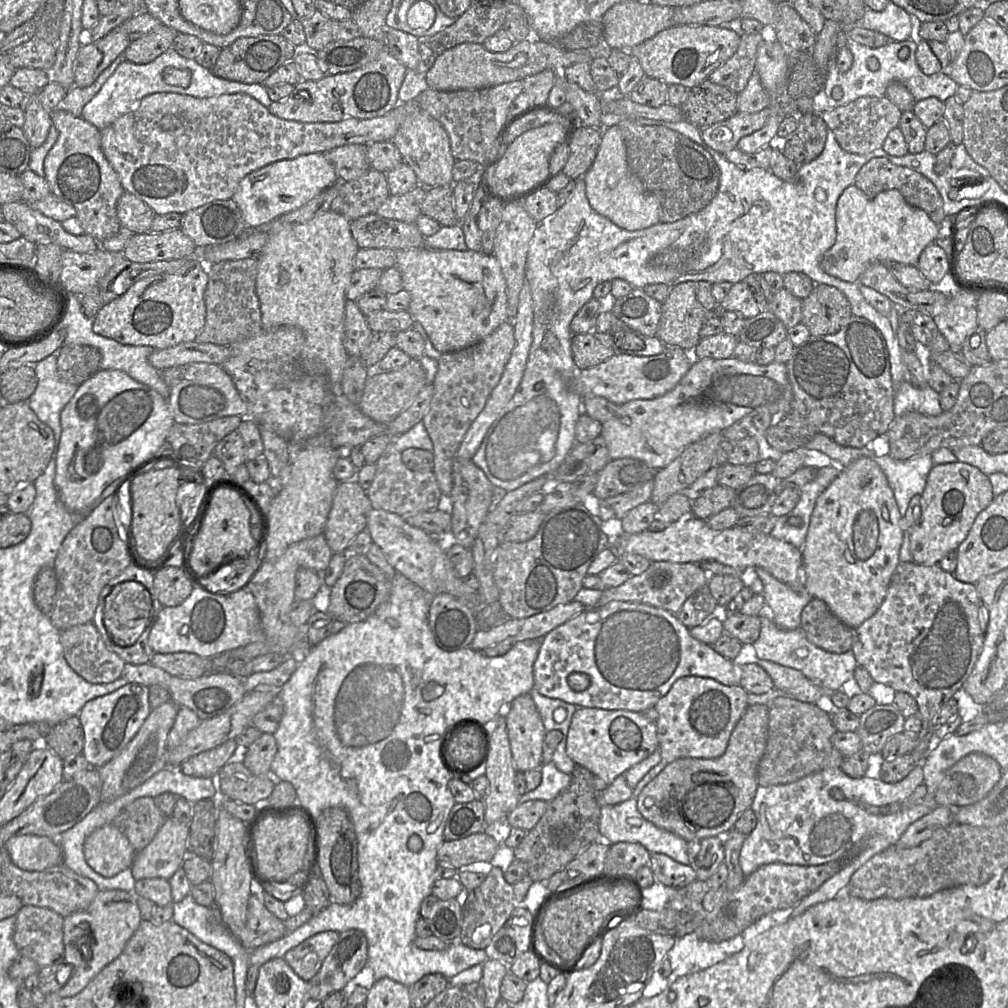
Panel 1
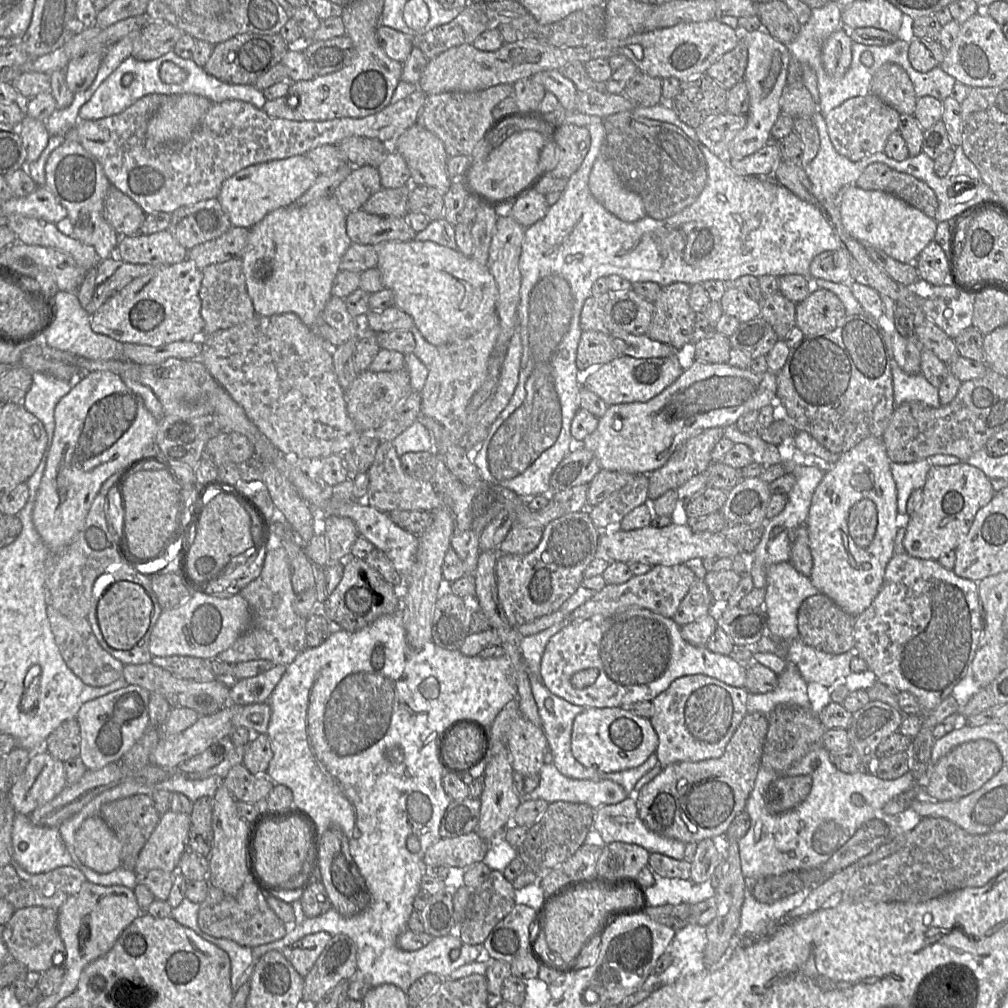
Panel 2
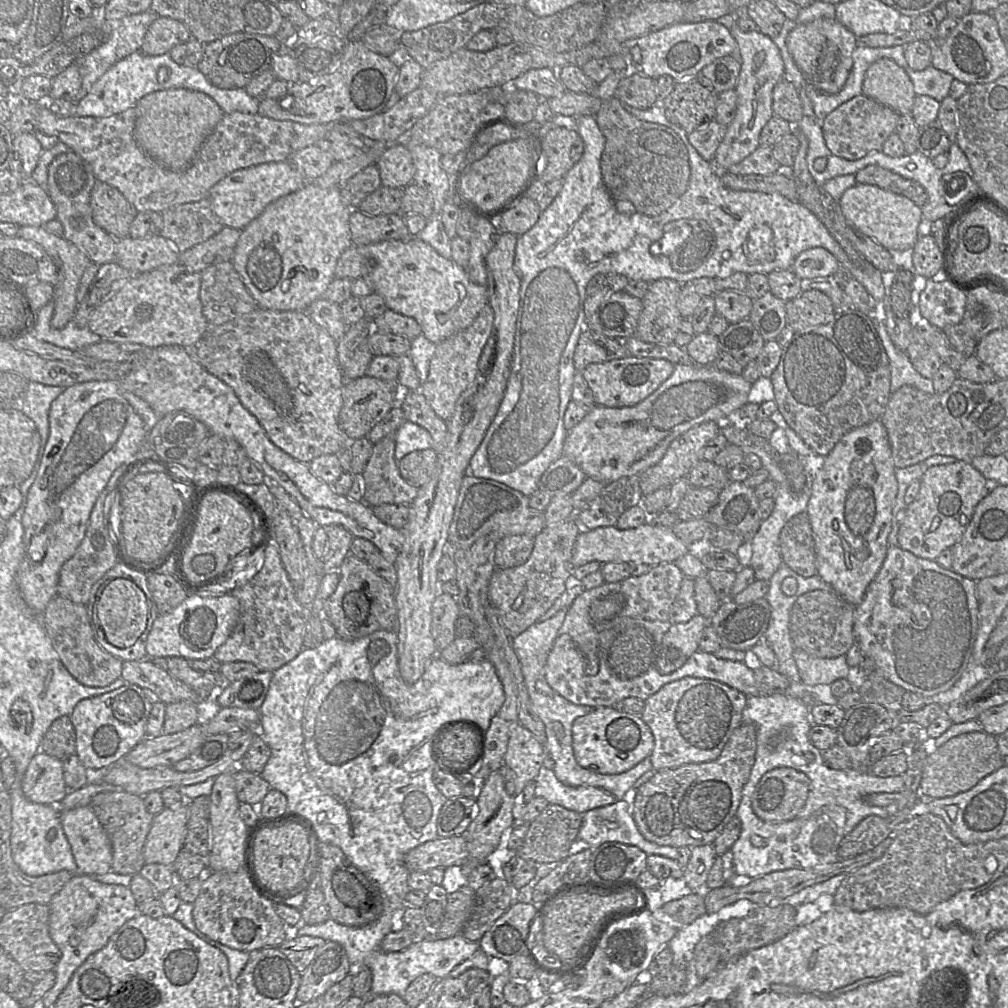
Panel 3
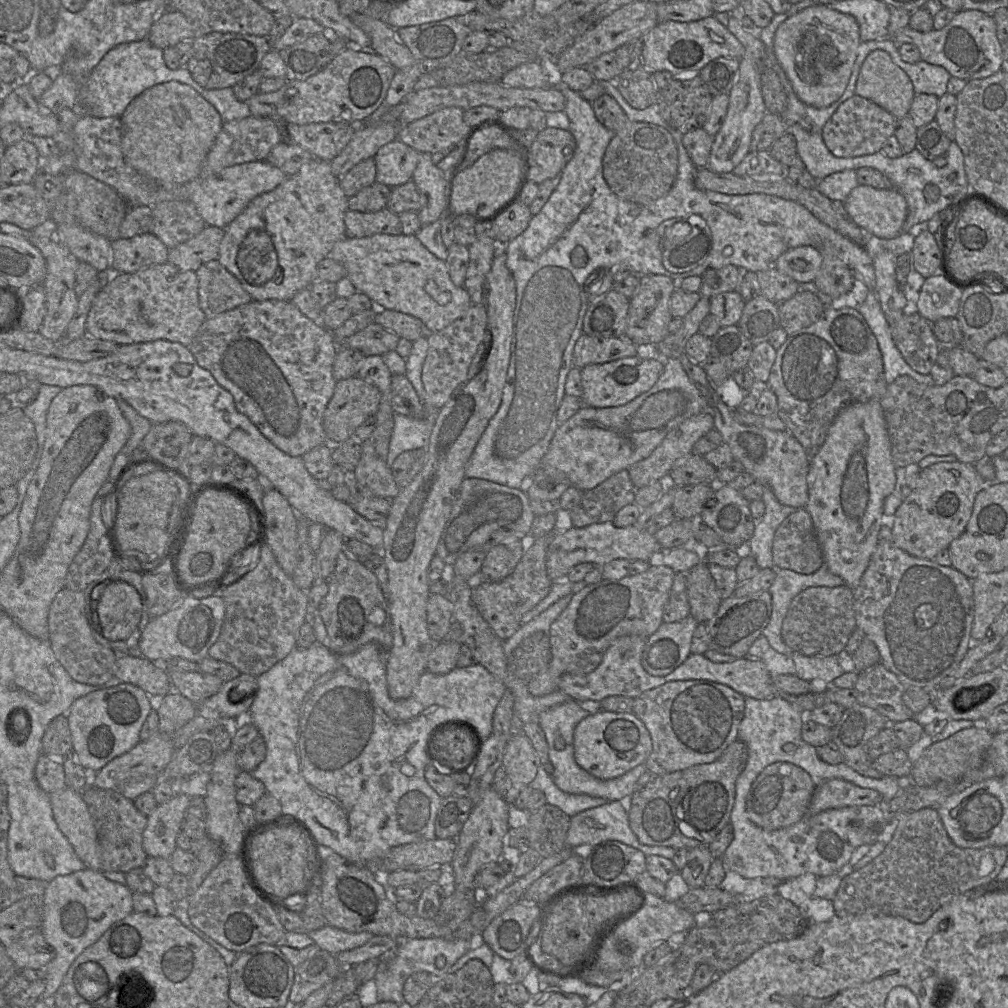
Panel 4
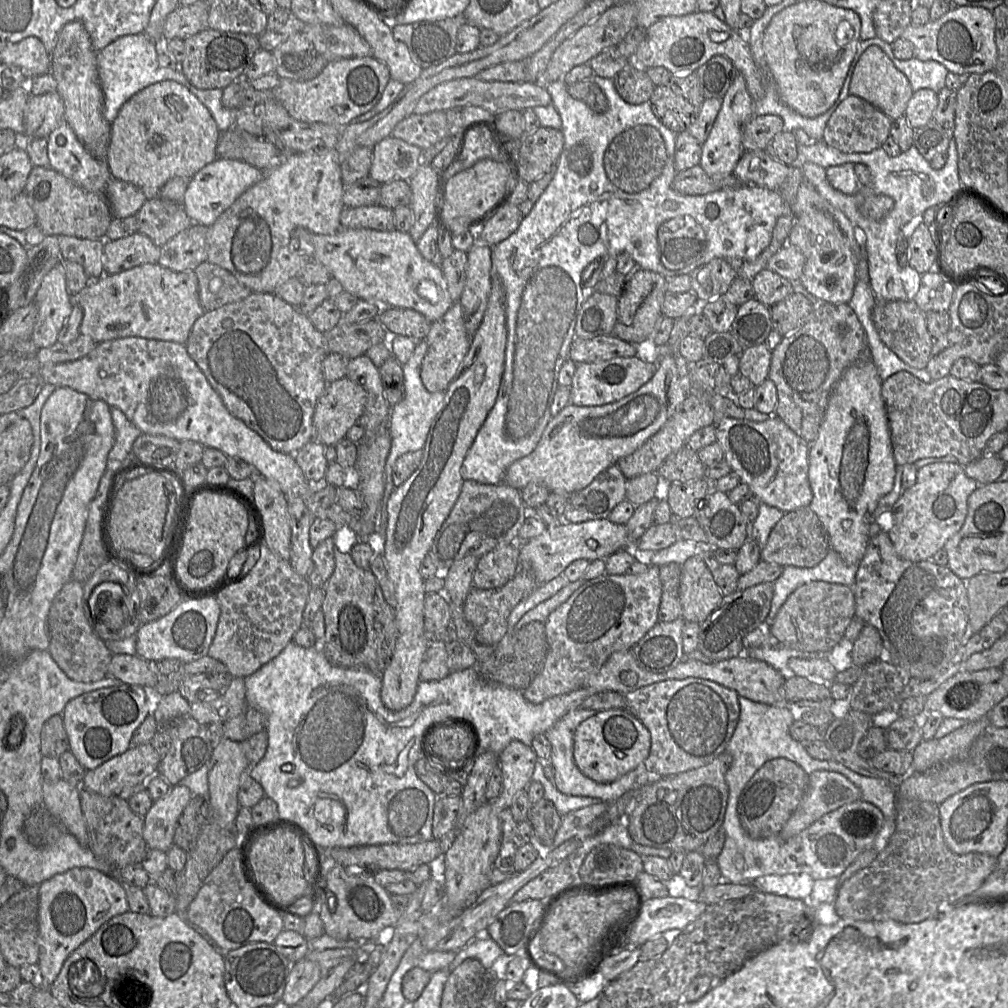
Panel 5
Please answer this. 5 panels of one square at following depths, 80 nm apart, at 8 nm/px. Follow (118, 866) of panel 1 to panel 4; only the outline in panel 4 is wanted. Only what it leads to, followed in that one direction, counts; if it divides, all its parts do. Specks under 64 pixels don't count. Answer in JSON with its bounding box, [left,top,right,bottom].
[49,786,101,871]

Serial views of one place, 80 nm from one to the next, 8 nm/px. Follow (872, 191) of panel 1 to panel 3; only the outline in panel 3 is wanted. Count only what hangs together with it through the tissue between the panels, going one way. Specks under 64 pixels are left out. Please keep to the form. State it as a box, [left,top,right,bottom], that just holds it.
[855,165,928,207]

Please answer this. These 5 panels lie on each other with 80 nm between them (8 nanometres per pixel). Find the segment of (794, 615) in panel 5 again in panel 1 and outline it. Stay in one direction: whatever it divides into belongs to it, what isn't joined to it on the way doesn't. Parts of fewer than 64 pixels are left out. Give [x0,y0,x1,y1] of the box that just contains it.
[800,598,854,654]

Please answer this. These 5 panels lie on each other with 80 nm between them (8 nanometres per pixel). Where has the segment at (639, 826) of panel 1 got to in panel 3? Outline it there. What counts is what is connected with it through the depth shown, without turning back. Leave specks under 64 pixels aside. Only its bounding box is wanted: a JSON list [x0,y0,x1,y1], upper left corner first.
[570,798,678,861]

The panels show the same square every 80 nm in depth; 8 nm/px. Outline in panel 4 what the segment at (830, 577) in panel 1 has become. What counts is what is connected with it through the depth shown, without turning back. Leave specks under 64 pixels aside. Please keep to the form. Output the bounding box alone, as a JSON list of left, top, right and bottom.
[803,400,896,590]

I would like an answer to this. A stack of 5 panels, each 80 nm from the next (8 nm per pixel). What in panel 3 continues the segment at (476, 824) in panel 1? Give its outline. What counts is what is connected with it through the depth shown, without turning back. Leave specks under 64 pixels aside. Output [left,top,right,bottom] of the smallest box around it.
[437,796,477,837]

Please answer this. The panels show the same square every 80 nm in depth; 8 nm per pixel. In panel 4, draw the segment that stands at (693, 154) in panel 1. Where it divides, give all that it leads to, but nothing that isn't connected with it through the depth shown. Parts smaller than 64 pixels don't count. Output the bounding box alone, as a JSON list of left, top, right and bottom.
[591,94,678,205]

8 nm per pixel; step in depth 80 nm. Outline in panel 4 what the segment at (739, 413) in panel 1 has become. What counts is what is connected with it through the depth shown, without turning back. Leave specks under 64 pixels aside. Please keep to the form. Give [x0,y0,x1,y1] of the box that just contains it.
[540,359,706,491]

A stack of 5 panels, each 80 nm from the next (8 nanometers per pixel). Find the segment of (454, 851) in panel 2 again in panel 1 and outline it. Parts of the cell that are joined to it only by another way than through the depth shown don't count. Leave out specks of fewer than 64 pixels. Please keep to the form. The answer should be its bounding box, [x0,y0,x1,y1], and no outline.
[437,832,498,869]

